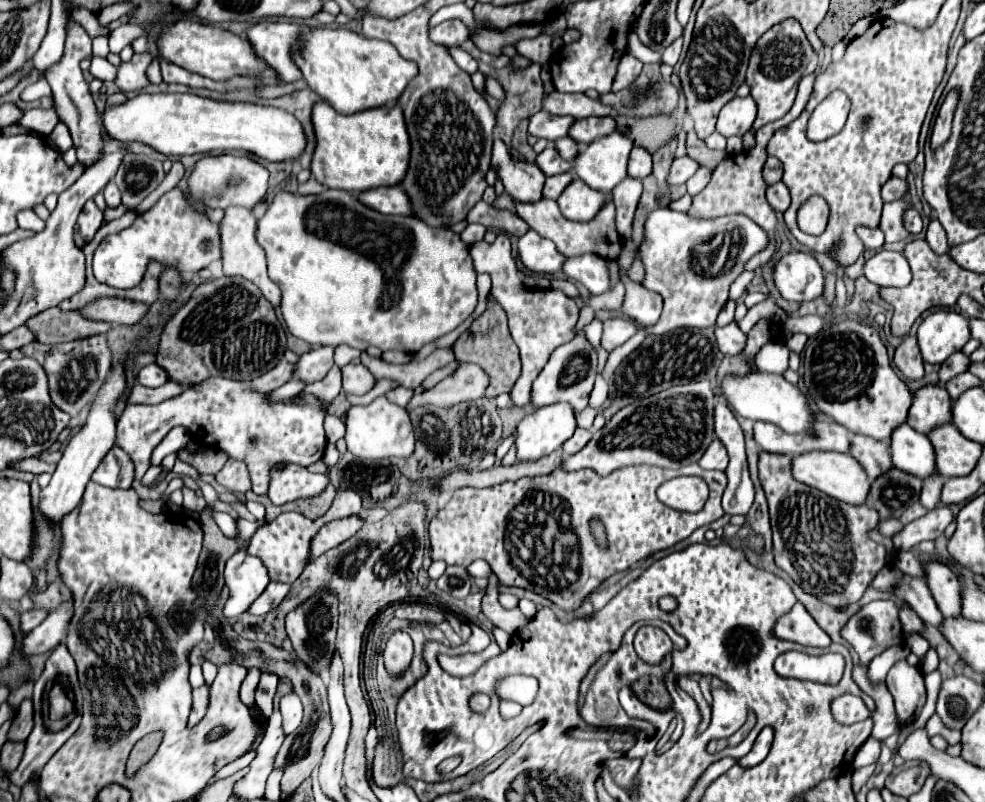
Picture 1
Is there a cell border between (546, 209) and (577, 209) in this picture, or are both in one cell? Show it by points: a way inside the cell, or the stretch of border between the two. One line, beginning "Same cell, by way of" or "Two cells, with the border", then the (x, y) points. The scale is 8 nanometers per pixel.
Two cells, with the border (557, 200), (561, 214), (565, 218), (572, 221), (588, 222), (590, 219), (595, 218), (596, 213), (607, 202), (606, 195)

